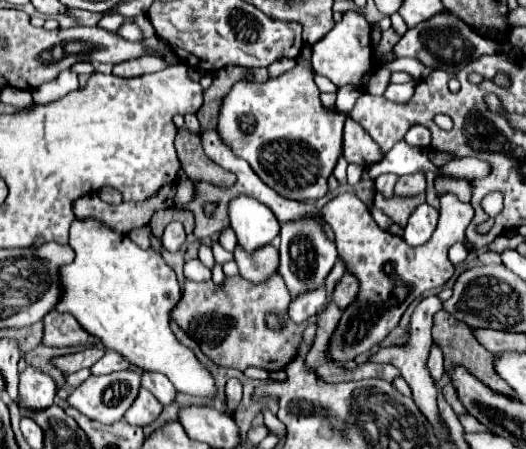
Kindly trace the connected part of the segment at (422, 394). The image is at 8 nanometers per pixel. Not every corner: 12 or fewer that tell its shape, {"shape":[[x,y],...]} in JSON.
{"shape":[[437,295],[411,315],[409,343],[381,347],[371,359],[403,371],[413,399],[435,425],[437,391],[427,369]]}

